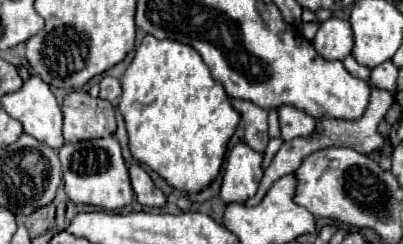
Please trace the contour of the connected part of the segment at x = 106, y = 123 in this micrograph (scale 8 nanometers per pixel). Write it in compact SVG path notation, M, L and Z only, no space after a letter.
M73 90L63 104L63 136L67 142L105 138L117 130L115 110L107 100L91 98L83 90Z

